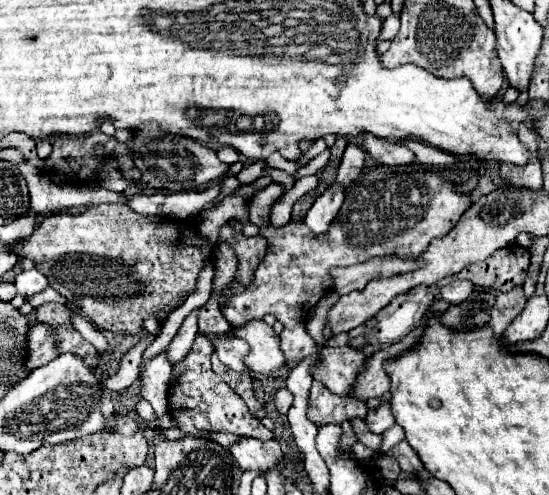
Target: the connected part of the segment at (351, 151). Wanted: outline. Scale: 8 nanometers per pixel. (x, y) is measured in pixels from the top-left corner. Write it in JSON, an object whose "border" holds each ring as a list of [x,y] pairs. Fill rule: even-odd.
{"border":[[[348,144],[344,156],[342,156],[342,162],[340,162],[340,168],[338,168],[338,176],[336,176],[336,182],[342,184],[344,188],[350,186],[358,174],[362,172],[364,168],[364,152],[360,146],[356,144]]]}

